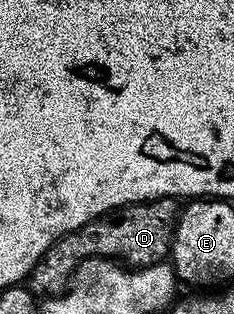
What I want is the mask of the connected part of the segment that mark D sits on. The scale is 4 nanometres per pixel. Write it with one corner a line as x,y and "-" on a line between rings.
156,197
153,201
138,201
136,205
123,205
119,209
113,209
110,213
104,213
94,221
87,222
82,229
76,233
68,233
66,237
60,237
41,256
41,262
35,266
33,272
27,278
28,288
37,295
60,295
65,292
74,276
75,270
86,257
104,257
118,263
124,263
129,267
140,267
143,265
160,265
170,256
173,248
173,233
177,229
179,209
174,198

